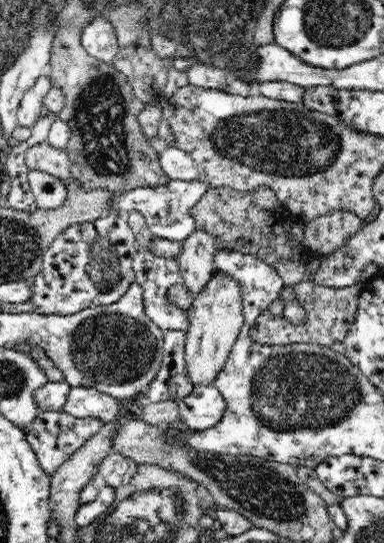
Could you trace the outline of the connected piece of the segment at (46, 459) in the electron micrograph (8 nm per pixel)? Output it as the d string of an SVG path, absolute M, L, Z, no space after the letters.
M40 411L29 425L22 428L25 439L29 442L38 459L40 467L49 475L52 475L67 459L83 447L90 437L101 431L104 423L95 418L76 418L69 413L56 411Z

